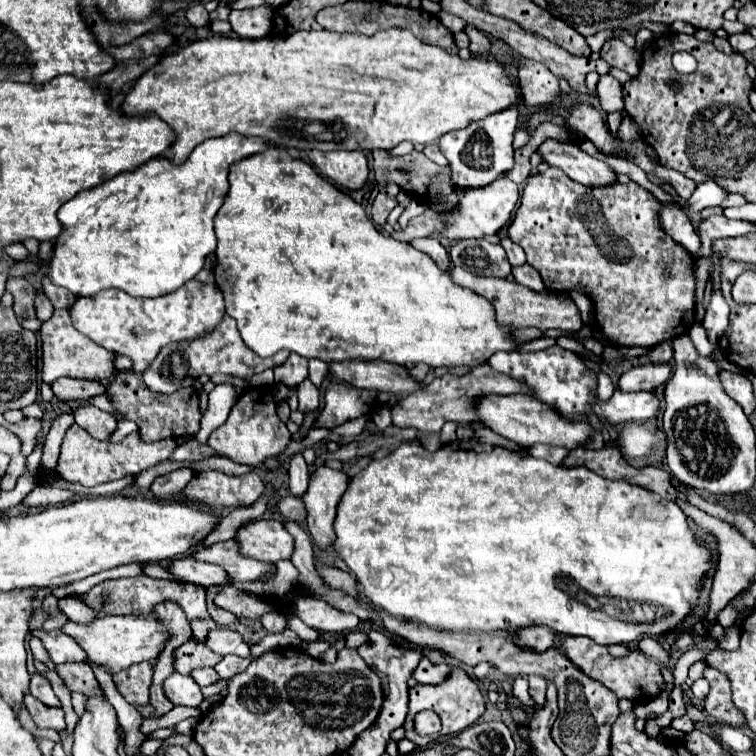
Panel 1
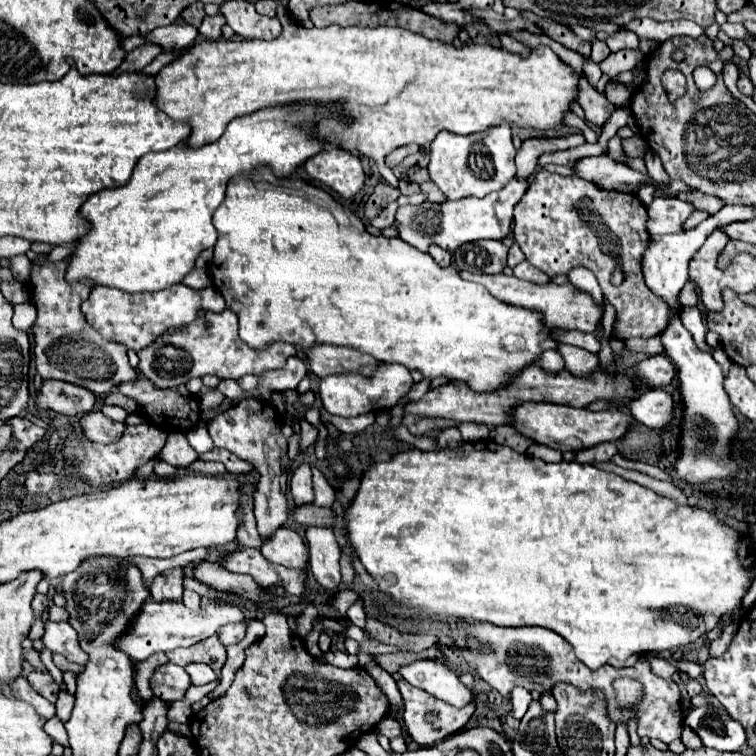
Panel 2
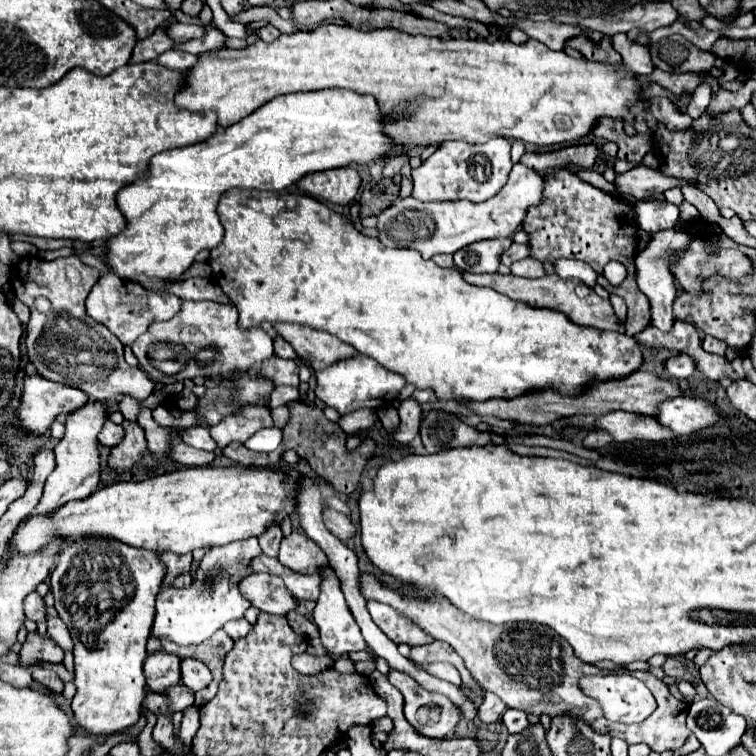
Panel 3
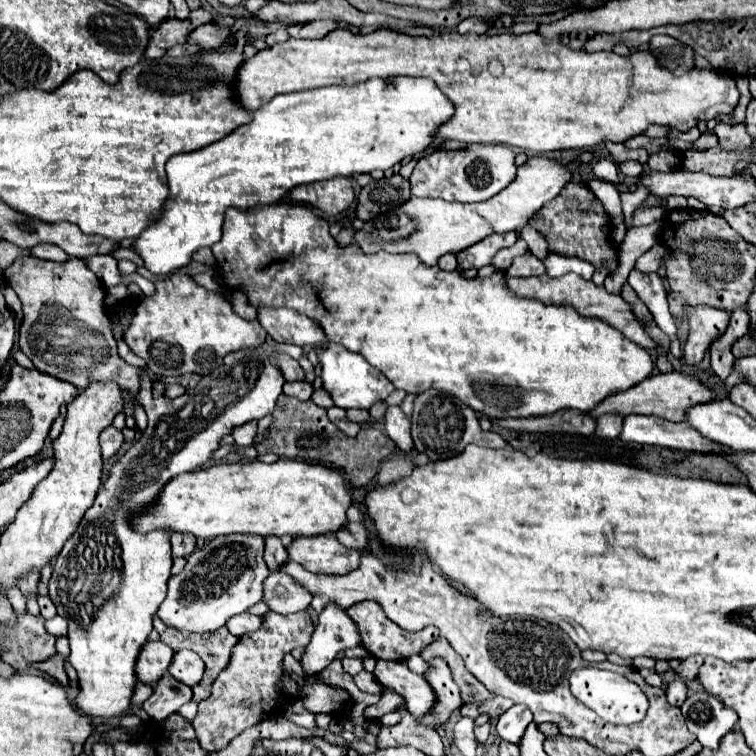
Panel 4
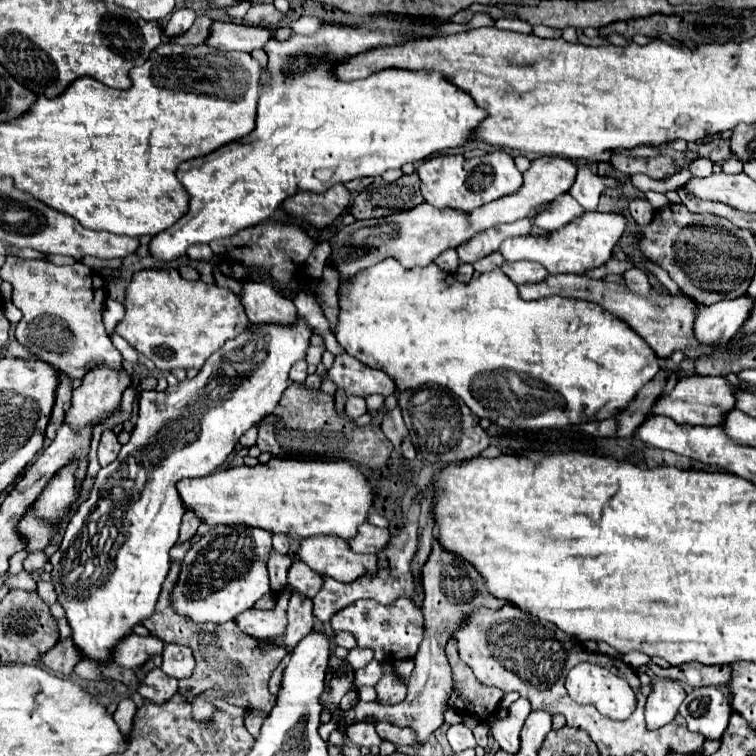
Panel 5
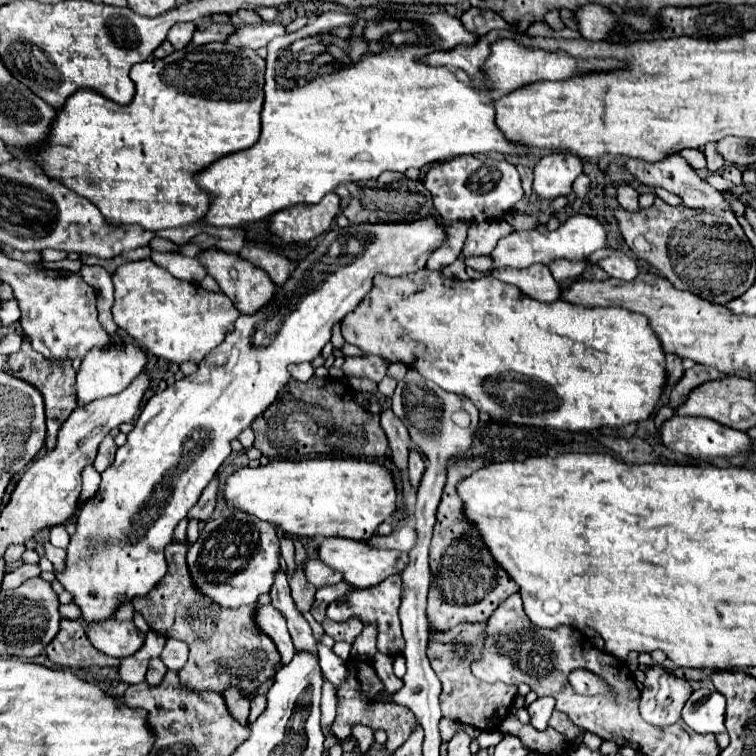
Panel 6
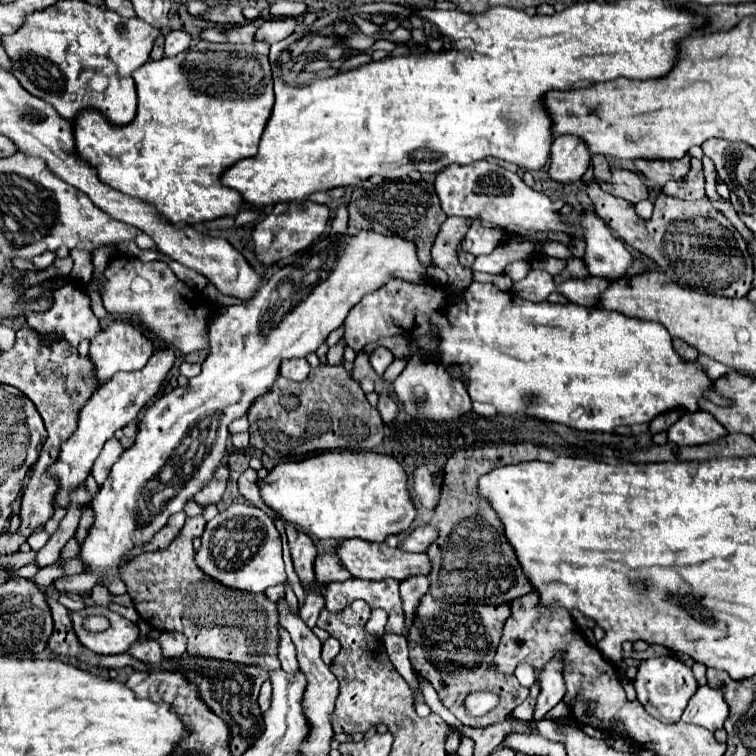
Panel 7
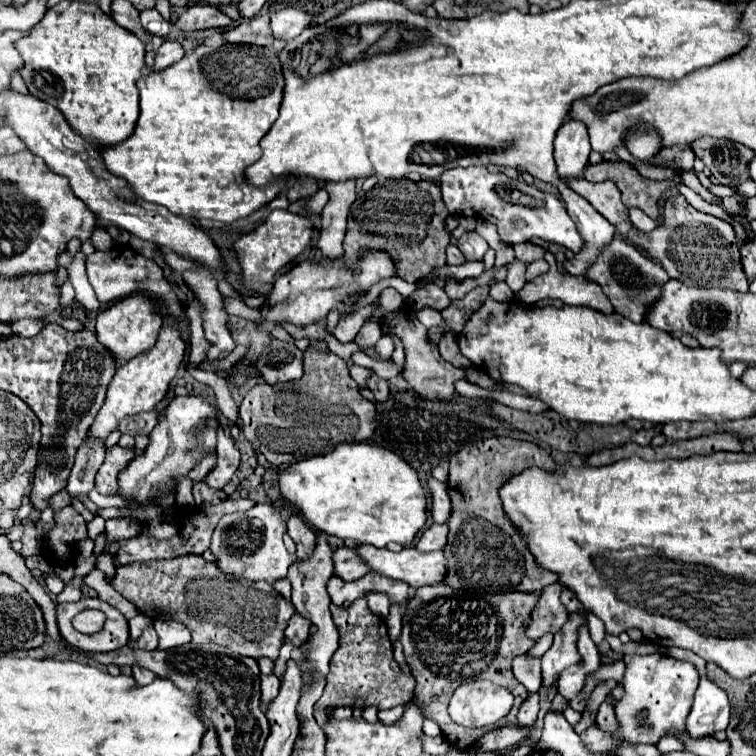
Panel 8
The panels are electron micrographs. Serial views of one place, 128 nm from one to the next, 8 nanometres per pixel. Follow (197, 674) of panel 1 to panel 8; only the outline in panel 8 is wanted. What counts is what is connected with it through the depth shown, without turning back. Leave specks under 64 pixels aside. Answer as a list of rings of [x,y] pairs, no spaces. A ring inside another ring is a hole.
[[[154,622],[154,628],[160,636],[160,650],[184,646],[190,642],[190,632],[184,628],[184,624],[174,624],[174,622]]]

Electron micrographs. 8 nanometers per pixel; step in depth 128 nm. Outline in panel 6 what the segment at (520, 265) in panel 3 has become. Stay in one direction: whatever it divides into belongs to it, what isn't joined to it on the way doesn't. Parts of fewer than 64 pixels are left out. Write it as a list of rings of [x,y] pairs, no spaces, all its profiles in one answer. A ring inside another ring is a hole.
[[[532,264],[528,268],[496,268],[490,274],[502,282],[514,284],[534,300],[554,302],[558,298],[558,284],[544,264]]]

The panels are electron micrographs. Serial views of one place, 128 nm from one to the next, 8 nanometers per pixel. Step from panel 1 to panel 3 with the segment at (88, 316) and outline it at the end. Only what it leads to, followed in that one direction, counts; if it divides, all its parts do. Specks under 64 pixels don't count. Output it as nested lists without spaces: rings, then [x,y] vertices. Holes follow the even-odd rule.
[[[104,274],[98,280],[98,284],[92,288],[86,300],[88,316],[104,324],[112,334],[118,336],[118,340],[124,346],[132,346],[132,342],[138,336],[142,336],[152,322],[164,322],[174,318],[180,312],[180,306],[182,306],[182,300],[170,292],[152,292],[152,290],[146,290],[140,282],[120,280],[118,276],[112,276],[112,274]]]

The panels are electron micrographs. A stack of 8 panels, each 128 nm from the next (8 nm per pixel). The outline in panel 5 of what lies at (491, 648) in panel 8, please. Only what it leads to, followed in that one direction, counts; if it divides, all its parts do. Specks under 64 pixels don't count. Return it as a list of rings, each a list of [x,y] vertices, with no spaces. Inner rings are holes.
[[[452,638],[446,644],[446,656],[454,672],[454,694],[452,694],[450,708],[456,708],[460,712],[470,712],[480,720],[486,720],[488,716],[492,716],[504,694],[496,688],[484,686],[474,678],[472,670],[460,660],[459,652],[456,652],[456,642]],[[464,700],[472,704],[466,710],[464,710]]]

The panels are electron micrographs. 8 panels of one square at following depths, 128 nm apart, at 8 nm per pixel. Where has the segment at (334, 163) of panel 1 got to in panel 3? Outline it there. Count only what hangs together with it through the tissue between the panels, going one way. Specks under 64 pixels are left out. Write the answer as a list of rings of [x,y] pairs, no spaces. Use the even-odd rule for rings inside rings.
[[[332,168],[322,172],[312,172],[298,182],[298,188],[304,194],[324,198],[332,204],[348,204],[354,200],[360,188],[360,176],[356,168]]]

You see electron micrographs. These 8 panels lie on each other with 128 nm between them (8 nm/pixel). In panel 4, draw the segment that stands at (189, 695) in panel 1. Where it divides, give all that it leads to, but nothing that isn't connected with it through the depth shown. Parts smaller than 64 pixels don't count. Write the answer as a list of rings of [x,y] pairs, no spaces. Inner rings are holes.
[[[148,642],[144,652],[140,652],[140,660],[136,662],[136,676],[140,682],[154,686],[170,668],[174,650],[162,642]]]

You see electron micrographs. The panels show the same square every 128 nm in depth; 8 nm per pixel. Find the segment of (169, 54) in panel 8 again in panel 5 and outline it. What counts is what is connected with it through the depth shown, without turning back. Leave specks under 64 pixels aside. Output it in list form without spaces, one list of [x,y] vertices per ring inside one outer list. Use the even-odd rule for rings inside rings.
[[[180,8],[172,14],[172,18],[168,20],[166,24],[166,30],[164,34],[166,36],[176,36],[180,32],[186,32],[192,24],[194,24],[194,18],[196,18],[196,12],[190,10],[190,8]]]

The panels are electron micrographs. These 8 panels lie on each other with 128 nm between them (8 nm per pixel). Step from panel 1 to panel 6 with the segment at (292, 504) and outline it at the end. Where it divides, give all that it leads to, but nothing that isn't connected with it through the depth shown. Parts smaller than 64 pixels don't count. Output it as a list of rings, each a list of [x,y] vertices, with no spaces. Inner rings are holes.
[[[404,526],[400,530],[394,530],[390,536],[374,534],[366,544],[372,548],[390,548],[390,550],[400,550],[400,552],[410,552],[410,548],[416,544],[416,532]]]

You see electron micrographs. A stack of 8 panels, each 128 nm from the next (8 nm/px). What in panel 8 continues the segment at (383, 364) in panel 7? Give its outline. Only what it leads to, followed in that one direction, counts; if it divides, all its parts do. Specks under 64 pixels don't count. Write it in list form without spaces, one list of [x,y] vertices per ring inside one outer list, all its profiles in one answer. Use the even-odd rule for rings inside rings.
[[[382,336],[374,346],[374,358],[378,360],[390,360],[392,352],[394,352],[394,342],[390,336]]]

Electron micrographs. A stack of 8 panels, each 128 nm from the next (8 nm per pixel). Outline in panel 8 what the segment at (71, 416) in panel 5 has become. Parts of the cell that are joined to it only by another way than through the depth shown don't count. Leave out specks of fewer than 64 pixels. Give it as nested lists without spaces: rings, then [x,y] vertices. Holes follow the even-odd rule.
[[[132,296],[132,300],[120,300],[120,304],[112,304],[98,314],[96,338],[110,352],[116,366],[122,366],[132,358],[152,350],[160,328],[162,328],[162,318],[156,312],[152,300],[148,300],[148,296]]]

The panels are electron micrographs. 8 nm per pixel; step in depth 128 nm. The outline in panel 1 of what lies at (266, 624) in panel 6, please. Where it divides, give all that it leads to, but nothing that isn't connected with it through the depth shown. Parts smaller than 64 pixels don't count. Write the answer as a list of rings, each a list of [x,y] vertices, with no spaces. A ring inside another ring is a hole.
[[[216,628],[208,632],[208,638],[204,642],[212,652],[216,654],[236,654],[242,658],[252,658],[252,652],[248,650],[248,644],[242,640],[242,636],[230,628]]]

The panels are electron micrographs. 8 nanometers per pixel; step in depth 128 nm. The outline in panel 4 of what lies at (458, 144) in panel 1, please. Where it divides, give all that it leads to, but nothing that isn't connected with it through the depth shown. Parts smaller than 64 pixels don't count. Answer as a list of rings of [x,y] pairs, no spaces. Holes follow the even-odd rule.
[[[470,144],[464,150],[436,150],[422,156],[410,176],[412,196],[444,198],[448,202],[482,202],[496,196],[516,176],[514,150],[504,144]]]

